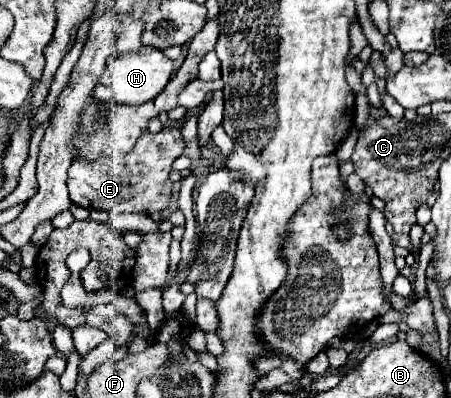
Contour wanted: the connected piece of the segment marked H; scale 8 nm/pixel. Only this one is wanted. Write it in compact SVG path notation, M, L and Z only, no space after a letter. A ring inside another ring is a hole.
M141 46L135 52L127 52L127 54L109 58L101 84L111 90L117 104L137 106L143 102L151 102L151 98L155 98L155 94L159 94L159 90L163 90L163 86L167 86L171 76L173 76L173 62L161 50Z

